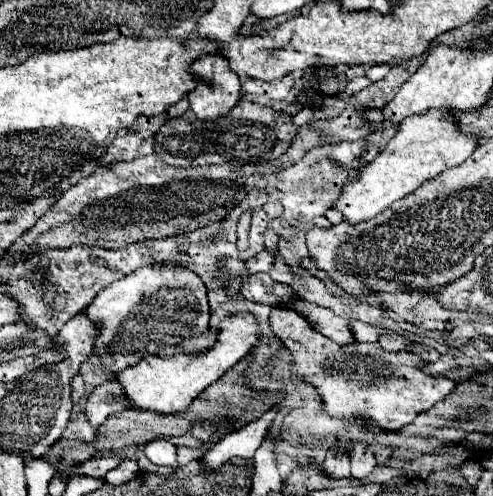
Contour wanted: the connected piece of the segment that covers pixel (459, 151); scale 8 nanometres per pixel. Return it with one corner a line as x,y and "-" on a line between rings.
431,110
421,116
411,116
399,126
397,134
379,152
379,156
371,164
367,164
355,178
347,180
337,202
333,202
331,208
341,212
343,220
349,224
371,220
385,208
389,208
395,200
403,198
411,190
417,190
421,182
435,178
439,172
467,160
473,150
475,140
455,128
455,118
451,114

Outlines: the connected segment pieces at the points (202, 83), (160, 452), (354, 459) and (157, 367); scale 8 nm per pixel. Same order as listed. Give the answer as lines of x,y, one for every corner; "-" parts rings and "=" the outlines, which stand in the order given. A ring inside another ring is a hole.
221,52
201,54
191,62
191,74
199,78
199,86
187,94
191,110
201,120
215,120
227,114
241,100
241,82
=
153,440
143,448
145,456
159,466
175,466
177,464
177,448
169,440
=
365,444
353,446
350,453
351,476
353,478
357,478
357,480
367,478
373,472
375,464
377,464
377,460
375,460
375,454
369,446
365,446
=
233,314
219,324
221,334
217,344
199,356
175,354
171,358
161,356
147,356
137,366
125,368
117,374
117,382
123,388
123,394
133,402
133,408
157,412
157,414
179,414
187,410
191,400
203,392
209,384
219,380
231,366
235,366
255,344
259,338
259,328
255,318
245,314

